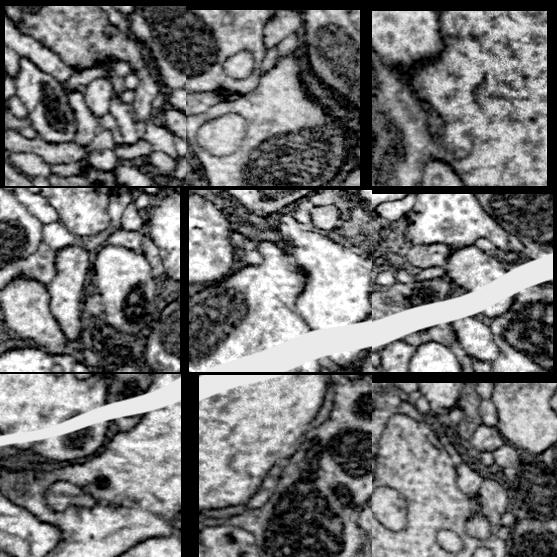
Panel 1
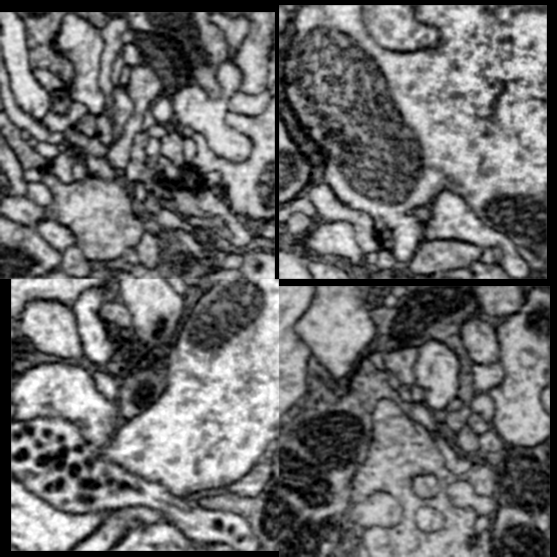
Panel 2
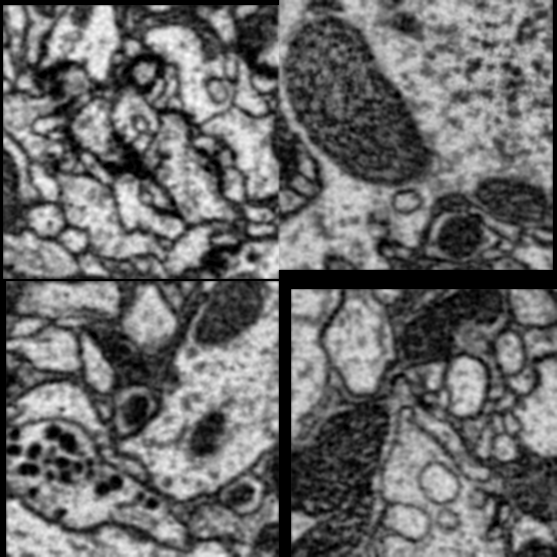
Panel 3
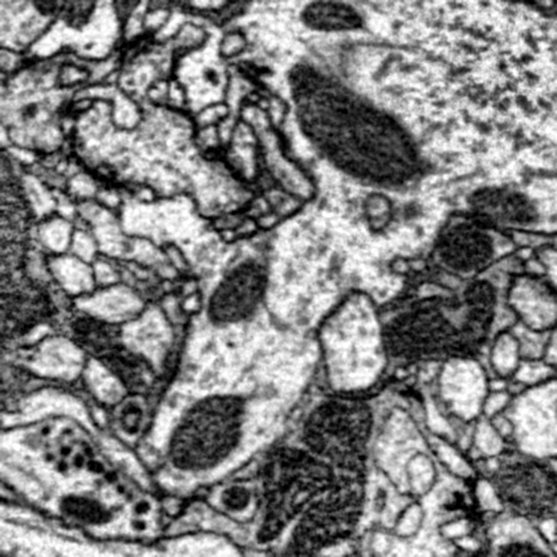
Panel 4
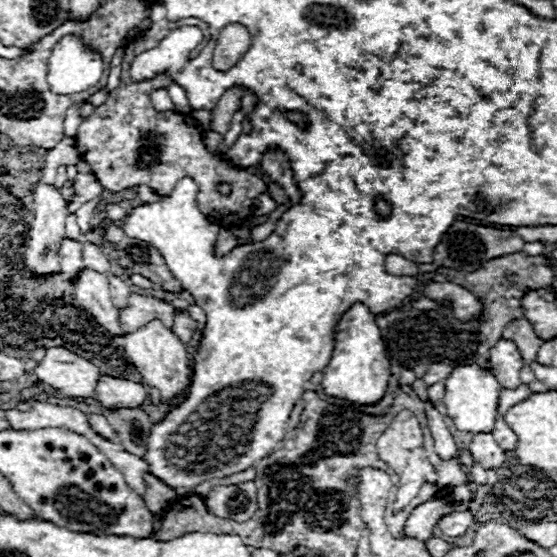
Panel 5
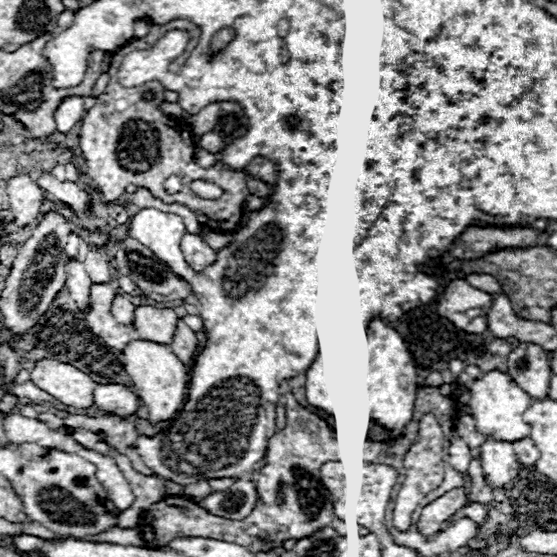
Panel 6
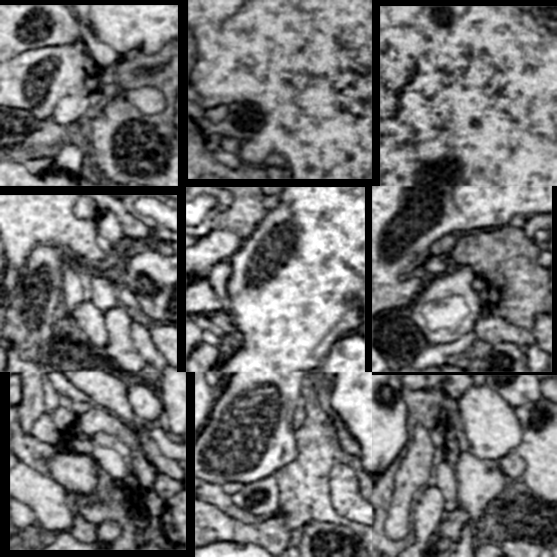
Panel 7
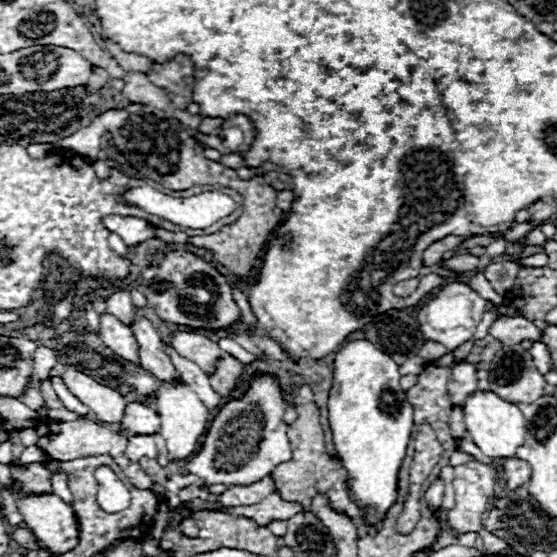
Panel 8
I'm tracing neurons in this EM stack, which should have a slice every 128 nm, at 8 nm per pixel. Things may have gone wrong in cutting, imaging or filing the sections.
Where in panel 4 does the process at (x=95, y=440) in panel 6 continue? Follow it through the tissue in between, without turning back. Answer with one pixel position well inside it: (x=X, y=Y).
(x=101, y=415)

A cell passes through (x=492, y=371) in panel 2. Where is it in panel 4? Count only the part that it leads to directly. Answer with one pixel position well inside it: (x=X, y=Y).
(x=532, y=373)

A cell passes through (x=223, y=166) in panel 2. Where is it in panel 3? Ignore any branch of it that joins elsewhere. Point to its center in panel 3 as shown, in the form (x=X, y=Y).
(x=253, y=140)

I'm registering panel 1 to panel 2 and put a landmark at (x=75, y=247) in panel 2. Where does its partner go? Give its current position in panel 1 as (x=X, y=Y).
(x=70, y=229)

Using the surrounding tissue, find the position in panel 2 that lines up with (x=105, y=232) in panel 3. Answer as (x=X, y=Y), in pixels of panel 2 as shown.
(x=98, y=239)

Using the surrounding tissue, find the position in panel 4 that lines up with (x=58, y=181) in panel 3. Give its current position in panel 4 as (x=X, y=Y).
(x=55, y=176)

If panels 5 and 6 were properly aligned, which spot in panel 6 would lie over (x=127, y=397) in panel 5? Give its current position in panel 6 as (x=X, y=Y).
(x=116, y=397)

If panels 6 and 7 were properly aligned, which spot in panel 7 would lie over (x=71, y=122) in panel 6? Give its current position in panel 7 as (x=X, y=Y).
(x=70, y=127)

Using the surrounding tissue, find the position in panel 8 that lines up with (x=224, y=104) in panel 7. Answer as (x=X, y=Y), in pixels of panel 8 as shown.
(x=223, y=111)

